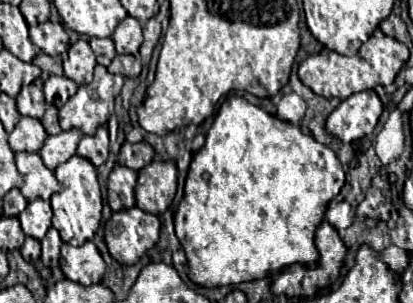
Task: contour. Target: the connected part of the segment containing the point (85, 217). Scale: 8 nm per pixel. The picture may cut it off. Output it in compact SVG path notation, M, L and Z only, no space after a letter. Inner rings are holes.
M74 155L66 163L58 165L54 173L56 173L56 179L62 183L62 191L52 197L52 209L54 209L52 225L60 231L62 241L70 245L82 245L94 237L102 219L102 195L100 195L100 184L96 177L96 167L88 159Z

